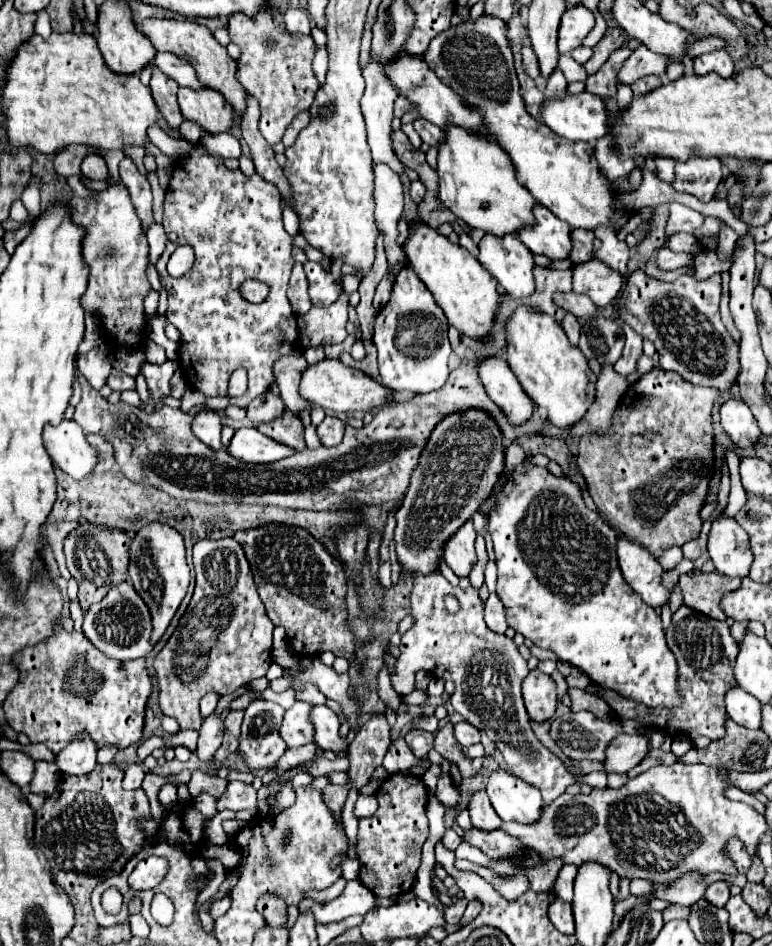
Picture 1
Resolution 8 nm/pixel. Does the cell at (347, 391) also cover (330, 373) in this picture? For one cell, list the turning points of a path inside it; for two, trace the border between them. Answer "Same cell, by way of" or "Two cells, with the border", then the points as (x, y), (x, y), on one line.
Same cell, by way of (343, 379)

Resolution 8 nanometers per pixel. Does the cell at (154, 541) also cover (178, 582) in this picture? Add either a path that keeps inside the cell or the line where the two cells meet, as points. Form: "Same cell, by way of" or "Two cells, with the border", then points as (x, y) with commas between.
Same cell, by way of (178, 563)

